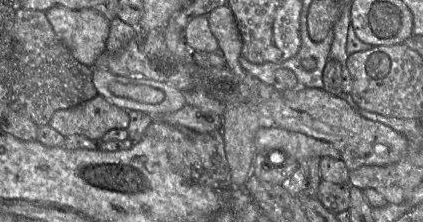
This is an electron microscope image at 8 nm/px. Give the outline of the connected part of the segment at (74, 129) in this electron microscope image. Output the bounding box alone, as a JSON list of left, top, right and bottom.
[49,94,129,141]

